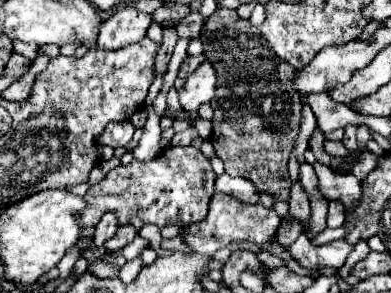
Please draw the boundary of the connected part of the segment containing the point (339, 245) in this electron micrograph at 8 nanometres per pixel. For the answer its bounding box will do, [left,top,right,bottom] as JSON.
[289,234,353,270]

